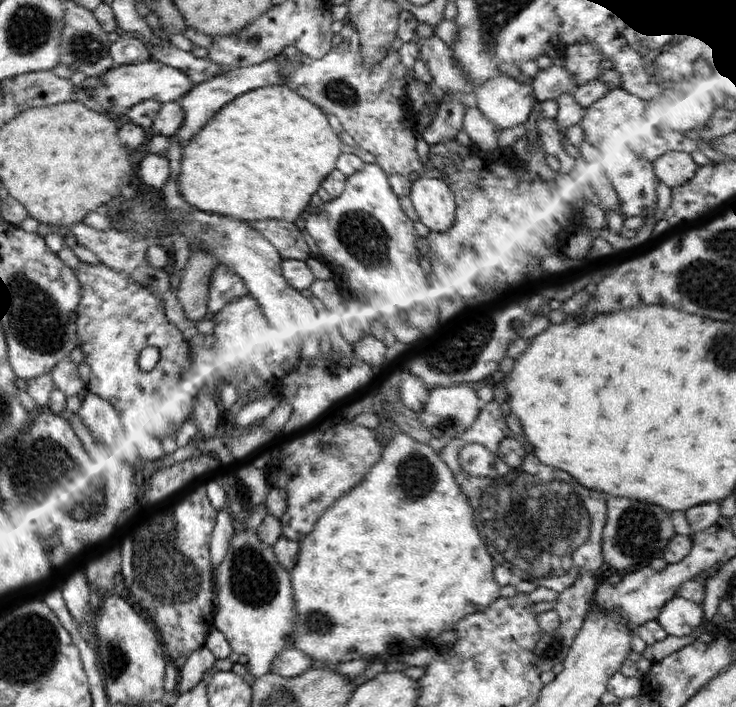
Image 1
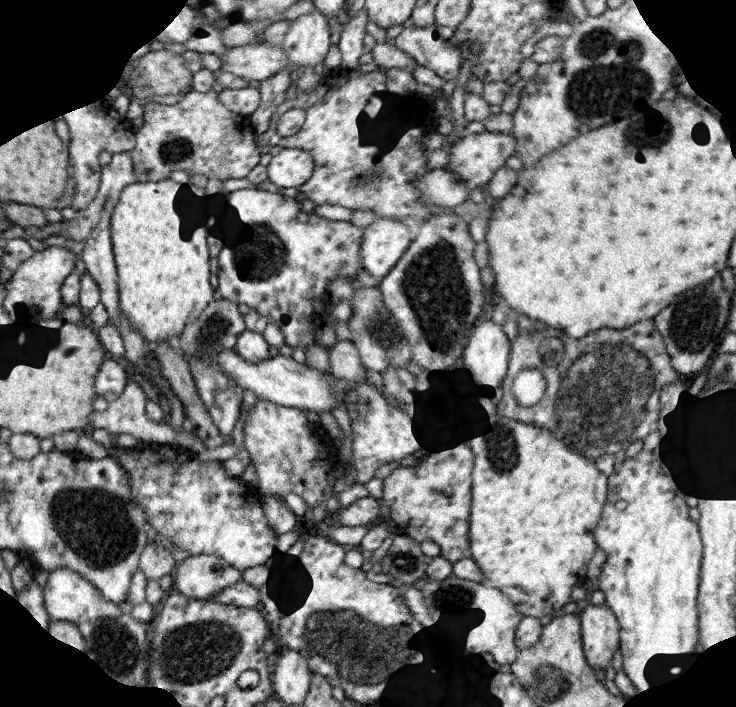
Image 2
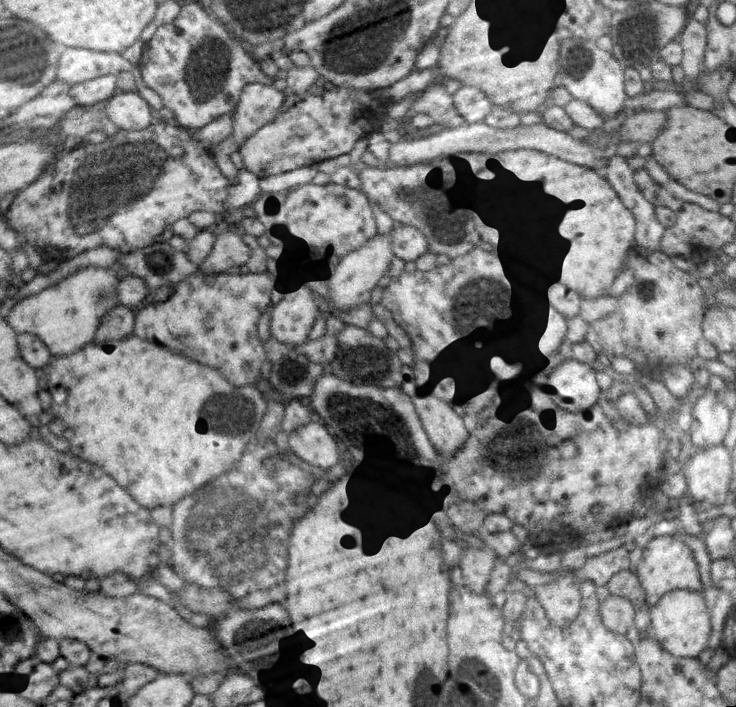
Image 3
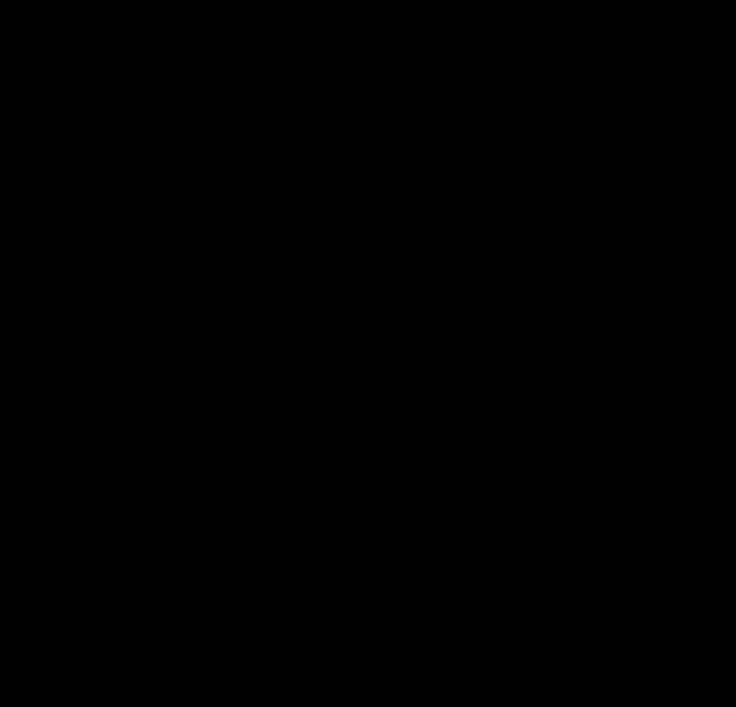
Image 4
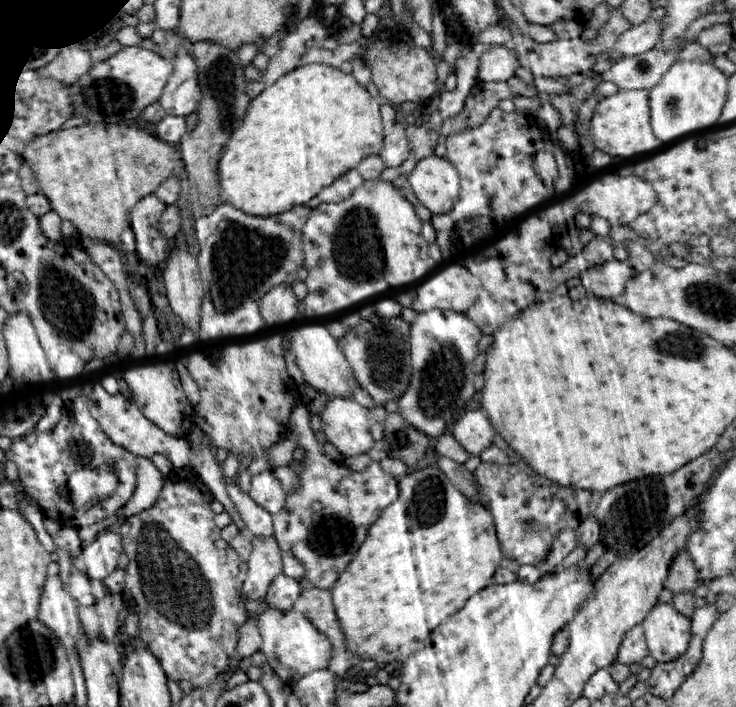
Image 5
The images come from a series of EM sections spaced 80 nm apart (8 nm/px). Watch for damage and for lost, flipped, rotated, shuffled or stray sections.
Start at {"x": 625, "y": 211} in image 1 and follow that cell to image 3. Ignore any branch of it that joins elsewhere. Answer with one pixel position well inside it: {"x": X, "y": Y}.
{"x": 601, "y": 568}

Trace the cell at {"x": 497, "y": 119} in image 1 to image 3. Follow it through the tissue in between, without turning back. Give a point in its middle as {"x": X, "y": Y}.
{"x": 709, "y": 473}

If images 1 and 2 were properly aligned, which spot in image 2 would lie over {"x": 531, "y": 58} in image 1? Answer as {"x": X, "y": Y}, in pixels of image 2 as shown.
{"x": 305, "y": 3}

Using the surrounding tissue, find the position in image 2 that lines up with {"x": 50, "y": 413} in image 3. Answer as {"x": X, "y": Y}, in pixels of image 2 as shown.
{"x": 573, "y": 596}

